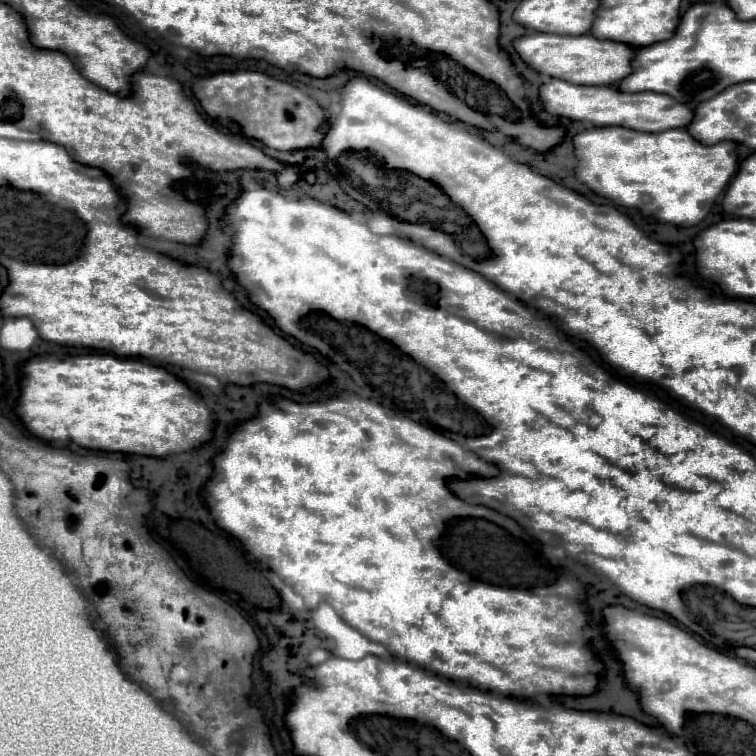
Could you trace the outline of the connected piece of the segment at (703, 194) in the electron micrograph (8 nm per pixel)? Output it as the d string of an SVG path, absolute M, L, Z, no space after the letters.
M591 128L575 134L571 142L577 158L577 180L619 206L635 208L647 218L673 226L699 224L737 166L735 144L719 142L715 146L703 146L683 128L657 134L627 128Z

